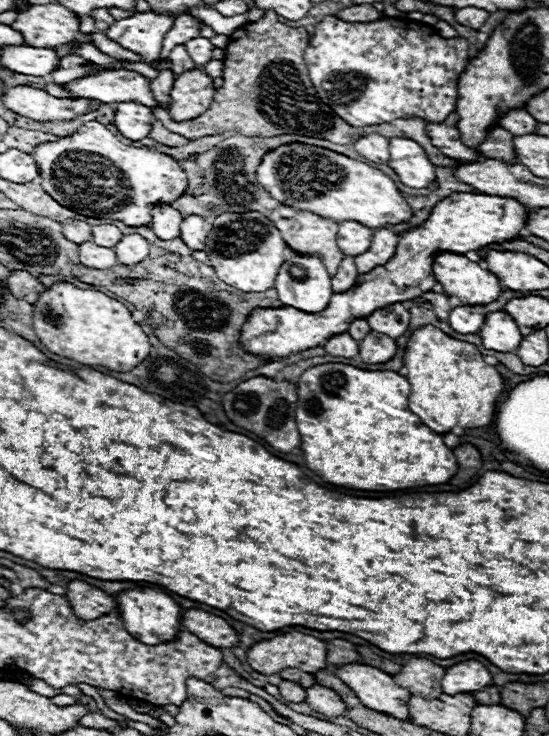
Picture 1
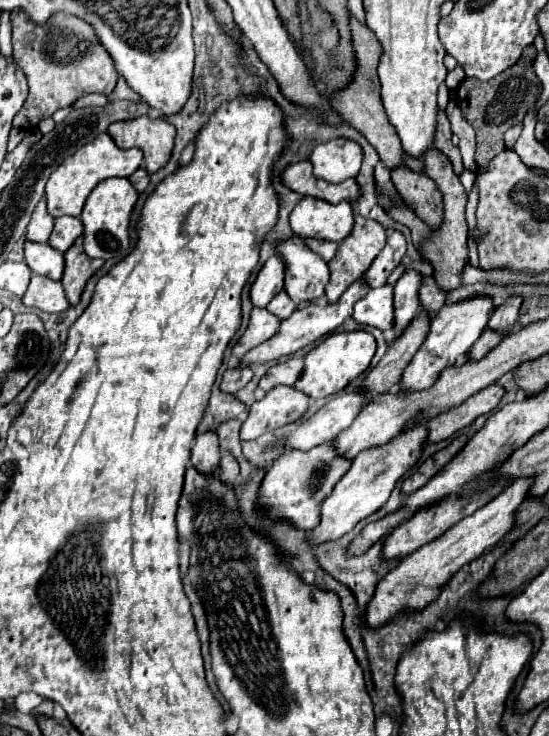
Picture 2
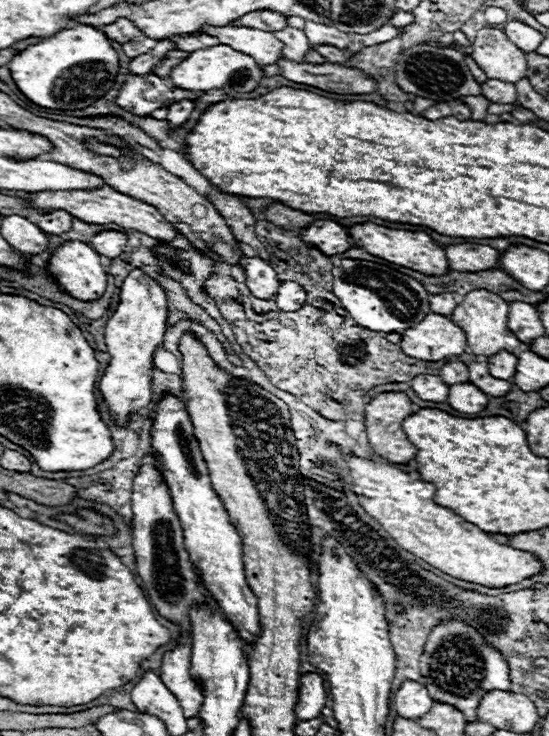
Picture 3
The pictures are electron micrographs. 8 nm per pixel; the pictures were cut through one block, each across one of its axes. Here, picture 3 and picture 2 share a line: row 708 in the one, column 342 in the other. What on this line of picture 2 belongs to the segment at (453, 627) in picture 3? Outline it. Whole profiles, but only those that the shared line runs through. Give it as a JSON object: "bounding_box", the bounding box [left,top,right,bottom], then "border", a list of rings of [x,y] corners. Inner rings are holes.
{"bounding_box":[258,444,352,532],"border":[[[320,444],[308,452],[284,452],[266,472],[258,490],[258,502],[270,508],[270,518],[274,522],[284,520],[290,522],[296,530],[310,532],[312,526],[320,522],[320,502],[328,498],[332,486],[336,486],[336,482],[348,472],[350,464],[352,462],[346,458],[336,458],[332,444]]]}

